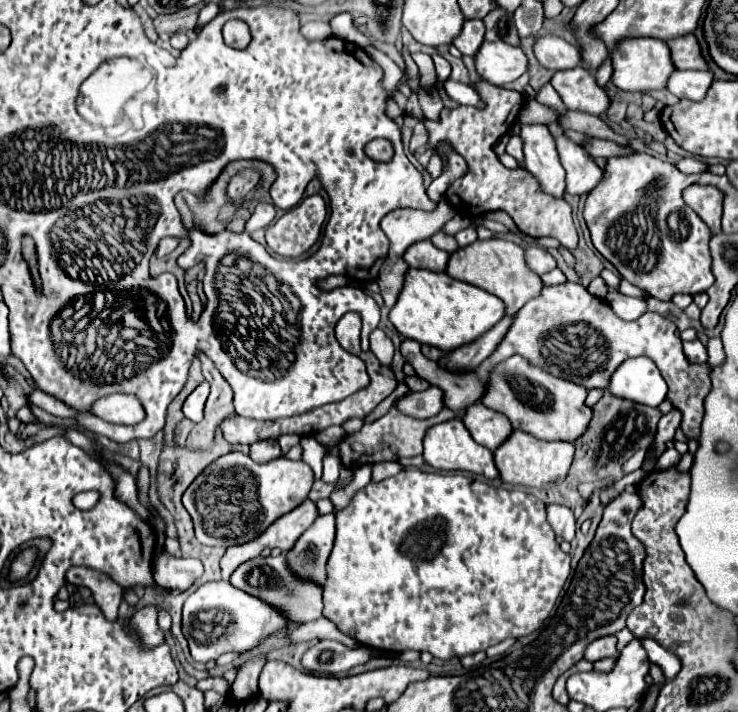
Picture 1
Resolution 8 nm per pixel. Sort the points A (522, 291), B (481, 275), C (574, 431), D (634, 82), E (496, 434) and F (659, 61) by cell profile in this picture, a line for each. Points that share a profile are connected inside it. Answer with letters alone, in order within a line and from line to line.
A B
C
D F
E

